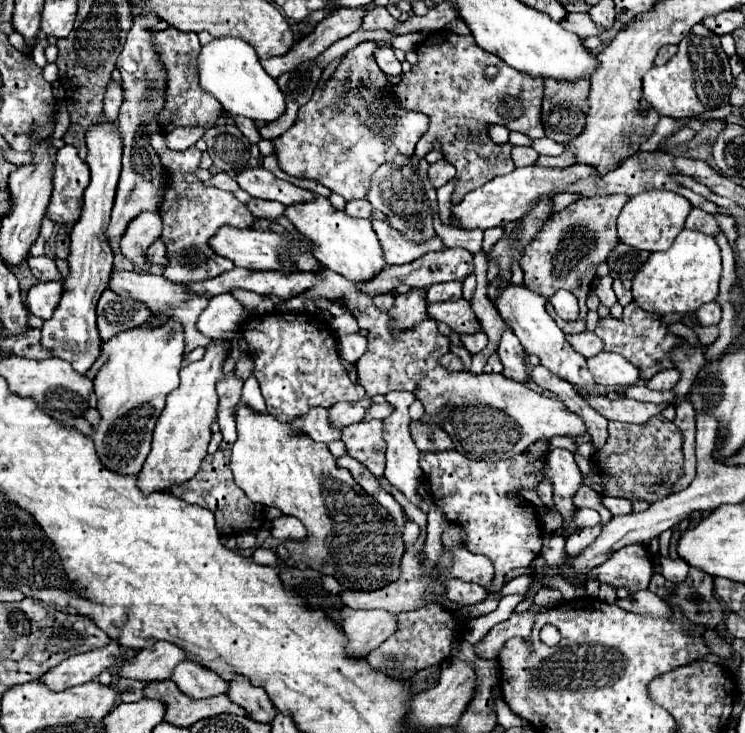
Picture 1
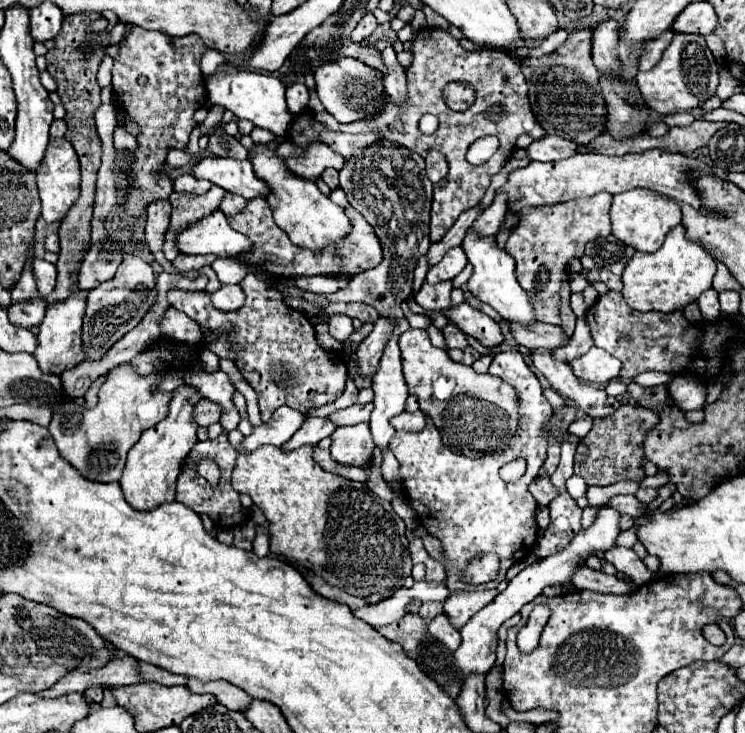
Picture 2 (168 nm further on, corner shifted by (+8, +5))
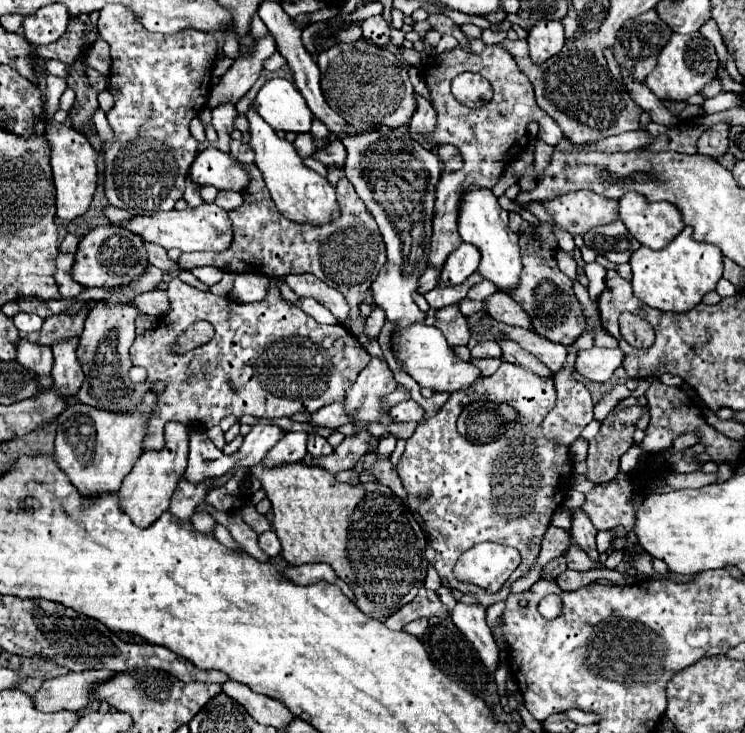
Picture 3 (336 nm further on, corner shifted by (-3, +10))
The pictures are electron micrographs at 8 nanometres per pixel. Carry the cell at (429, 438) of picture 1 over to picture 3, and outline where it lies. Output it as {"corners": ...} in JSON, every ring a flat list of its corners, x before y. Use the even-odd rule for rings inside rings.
{"corners":[[407,400,407,402,399,402,389,410,389,416,395,422,421,422,423,420,425,410,415,402,415,400]]}

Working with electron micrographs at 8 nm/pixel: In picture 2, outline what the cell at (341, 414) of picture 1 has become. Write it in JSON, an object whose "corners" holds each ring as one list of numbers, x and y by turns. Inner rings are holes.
{"corners":[[308,417,304,421,304,427,300,427,300,431,288,441,284,443,284,449,296,449,302,447,304,443,308,445,316,445,320,439,330,437,336,431,336,423,332,423,328,417]]}

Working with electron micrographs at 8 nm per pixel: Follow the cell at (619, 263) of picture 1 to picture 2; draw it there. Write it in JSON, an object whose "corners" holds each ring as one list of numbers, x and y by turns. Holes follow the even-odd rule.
{"corners":[[610,235,608,239,596,239,586,247,586,255,596,261,596,267,610,269,614,275,622,275,624,267,628,265,634,253,636,251,632,247,628,247,614,235]]}

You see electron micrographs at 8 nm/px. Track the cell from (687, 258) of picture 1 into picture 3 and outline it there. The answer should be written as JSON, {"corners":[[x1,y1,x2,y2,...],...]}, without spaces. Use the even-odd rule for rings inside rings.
{"corners":[[685,226,685,230,663,250,641,246,633,252,629,264,633,268,633,294,647,306,663,312,689,312,707,292,715,290,723,274,721,252,713,244,693,240,691,226]]}

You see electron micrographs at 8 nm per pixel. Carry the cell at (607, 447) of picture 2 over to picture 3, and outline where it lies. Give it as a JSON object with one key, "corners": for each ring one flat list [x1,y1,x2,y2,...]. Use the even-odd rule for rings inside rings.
{"corners":[[639,404,613,410,601,424,599,434,589,440,587,480,593,484,609,482,619,472,619,458,633,446,635,422,643,408]]}

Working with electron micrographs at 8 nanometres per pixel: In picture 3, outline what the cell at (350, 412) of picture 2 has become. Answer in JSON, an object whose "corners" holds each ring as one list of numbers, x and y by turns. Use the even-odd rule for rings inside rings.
{"corners":[[337,402,337,404,323,406,323,408,317,410,315,414,311,414,307,422,309,422,311,426,315,426,315,428,331,428,331,430,335,430,335,428,351,422,351,416,345,414,345,412,343,412,343,404]]}

